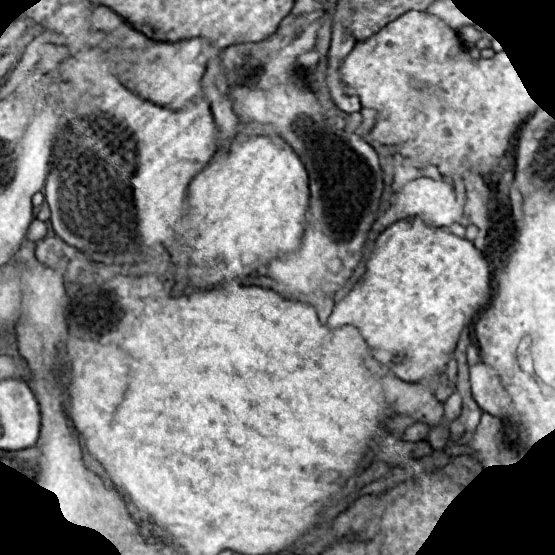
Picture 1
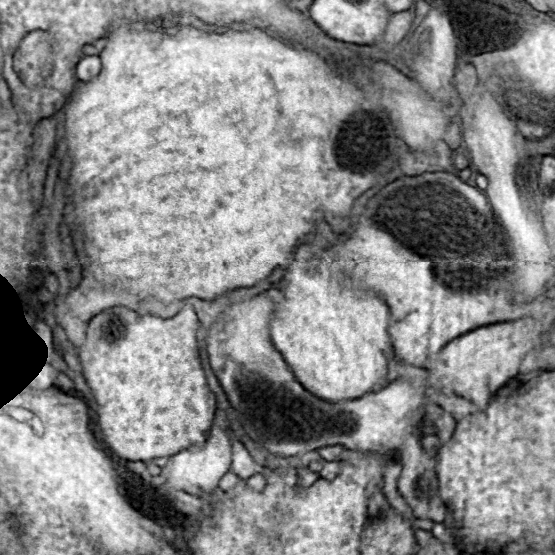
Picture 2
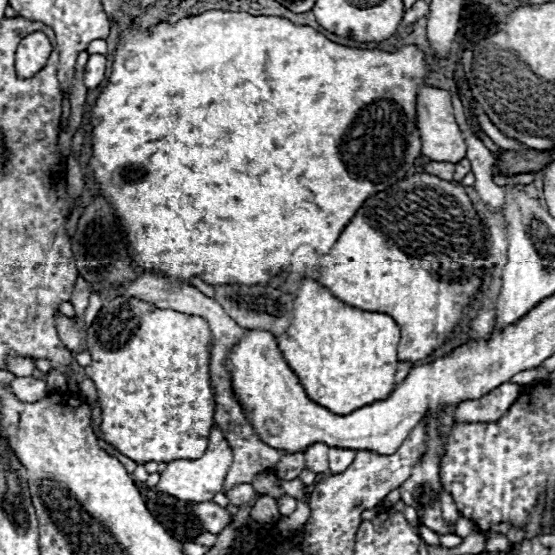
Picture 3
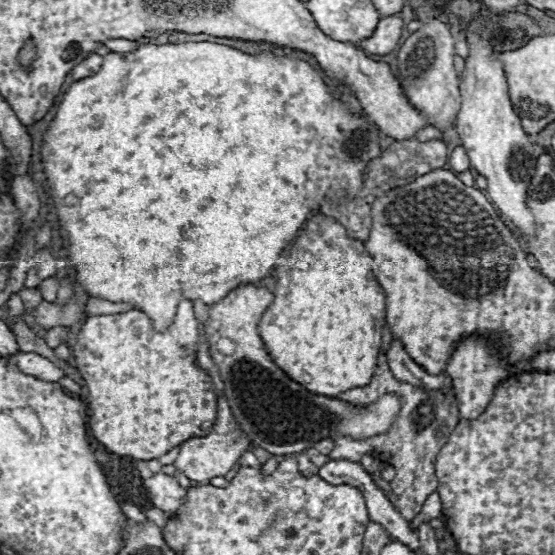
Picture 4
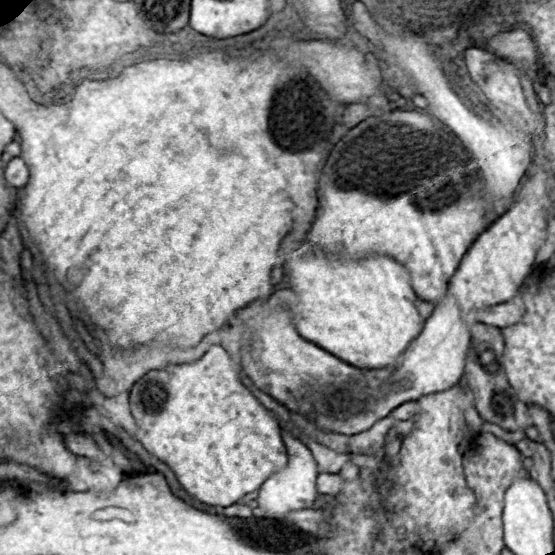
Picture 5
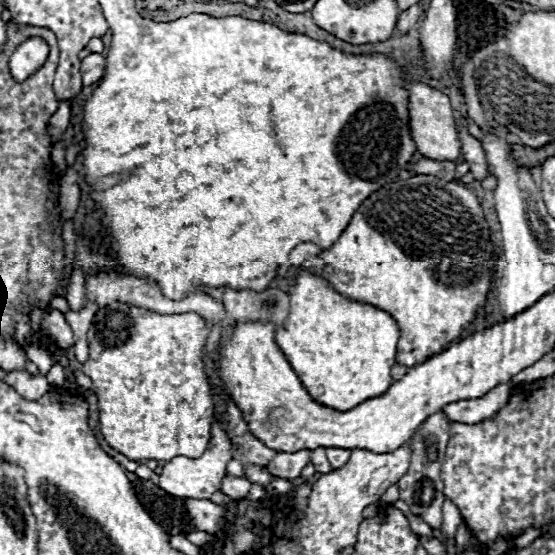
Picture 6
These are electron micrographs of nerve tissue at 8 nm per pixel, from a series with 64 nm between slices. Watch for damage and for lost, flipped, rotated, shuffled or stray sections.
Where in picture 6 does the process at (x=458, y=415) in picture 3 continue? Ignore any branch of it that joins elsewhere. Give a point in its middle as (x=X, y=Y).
(x=467, y=412)

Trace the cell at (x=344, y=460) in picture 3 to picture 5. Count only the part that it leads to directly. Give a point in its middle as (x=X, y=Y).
(x=407, y=411)

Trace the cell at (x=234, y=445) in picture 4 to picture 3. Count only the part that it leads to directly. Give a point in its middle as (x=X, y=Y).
(x=200, y=480)

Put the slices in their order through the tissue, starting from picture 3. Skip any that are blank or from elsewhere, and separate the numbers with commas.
3, 6, 5, 2, 1, 4

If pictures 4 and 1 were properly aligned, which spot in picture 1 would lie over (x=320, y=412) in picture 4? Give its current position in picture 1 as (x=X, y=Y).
(x=315, y=152)

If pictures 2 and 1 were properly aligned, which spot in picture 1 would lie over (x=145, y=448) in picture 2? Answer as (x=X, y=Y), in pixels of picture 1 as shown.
(x=463, y=252)

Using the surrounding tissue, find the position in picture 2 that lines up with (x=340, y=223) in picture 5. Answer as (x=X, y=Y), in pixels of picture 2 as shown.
(x=358, y=256)

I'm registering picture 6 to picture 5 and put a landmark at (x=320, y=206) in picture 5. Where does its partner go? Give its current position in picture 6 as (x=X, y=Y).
(x=347, y=232)

